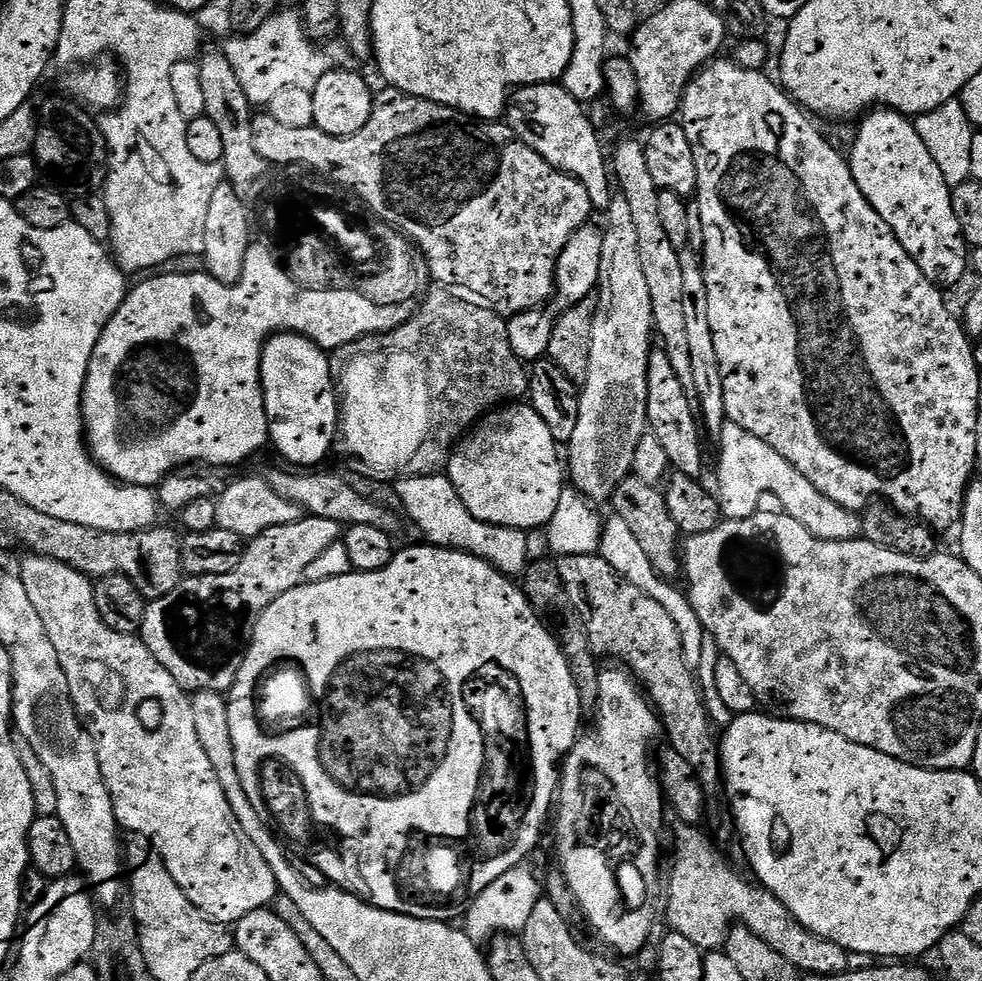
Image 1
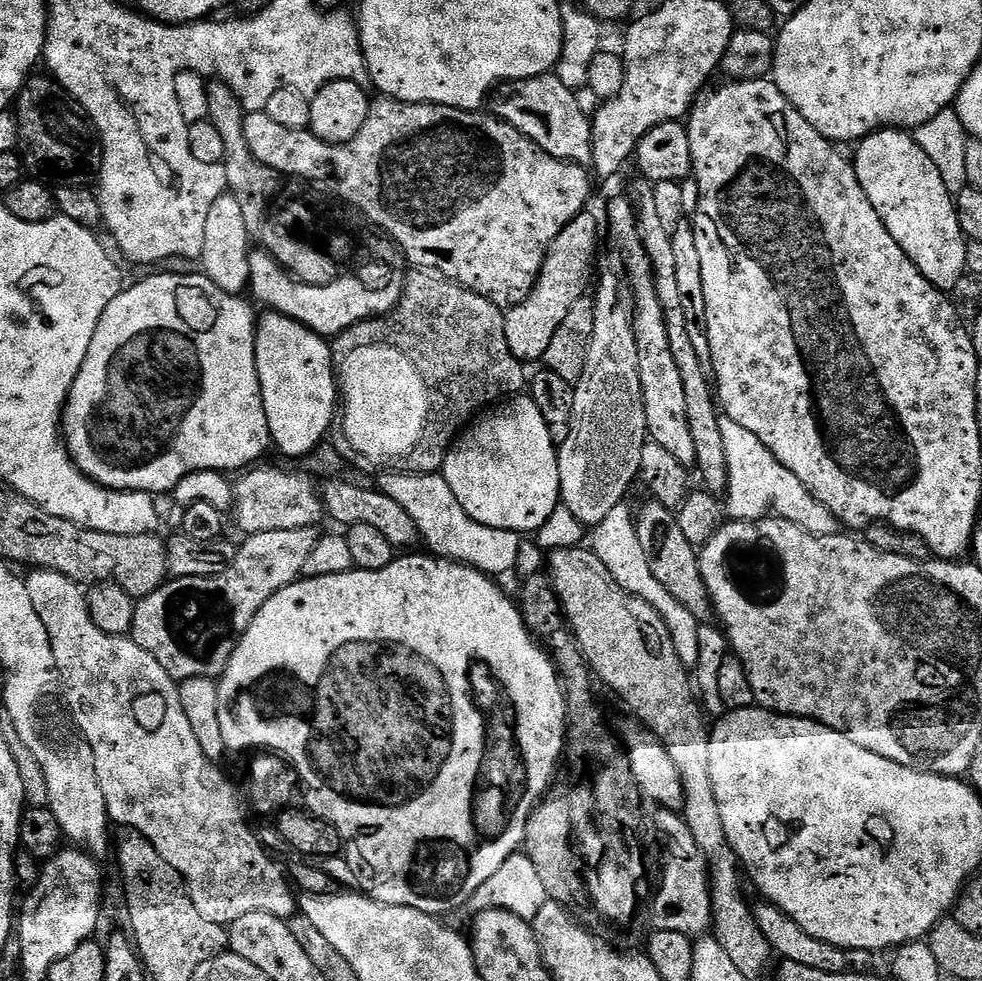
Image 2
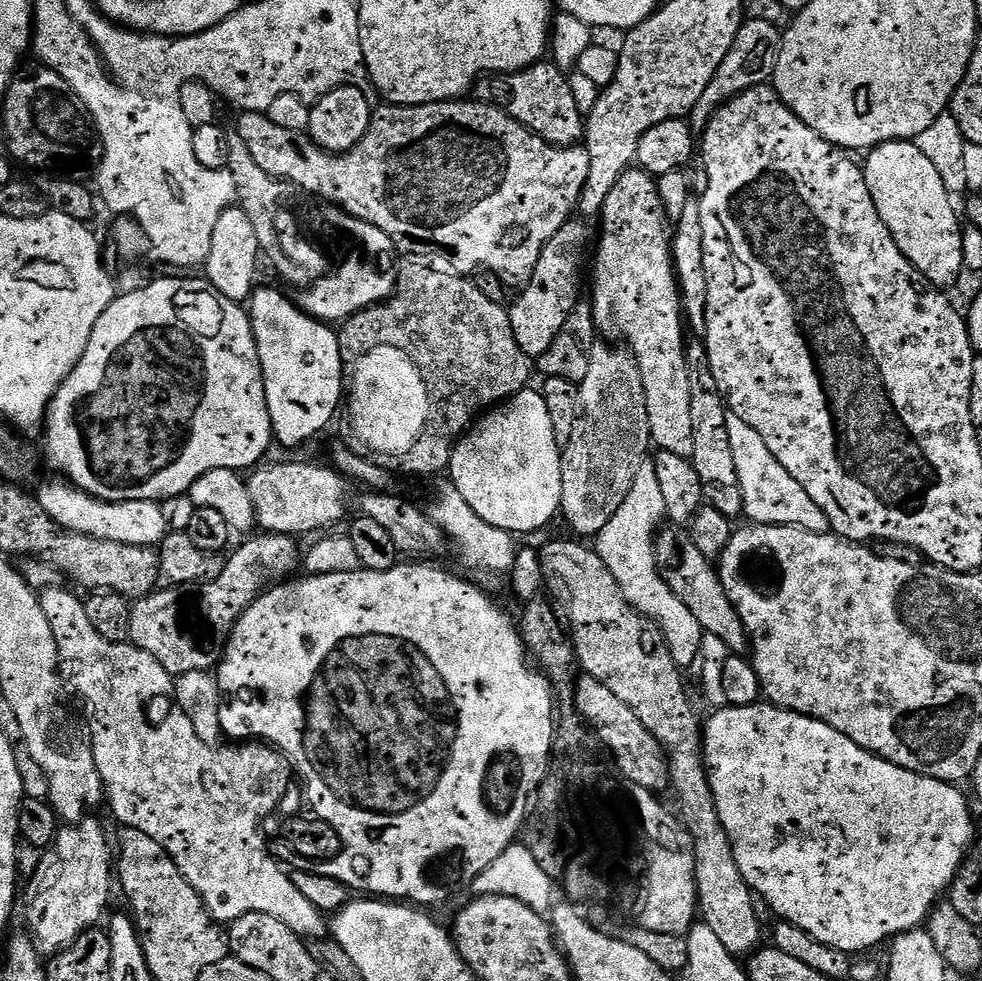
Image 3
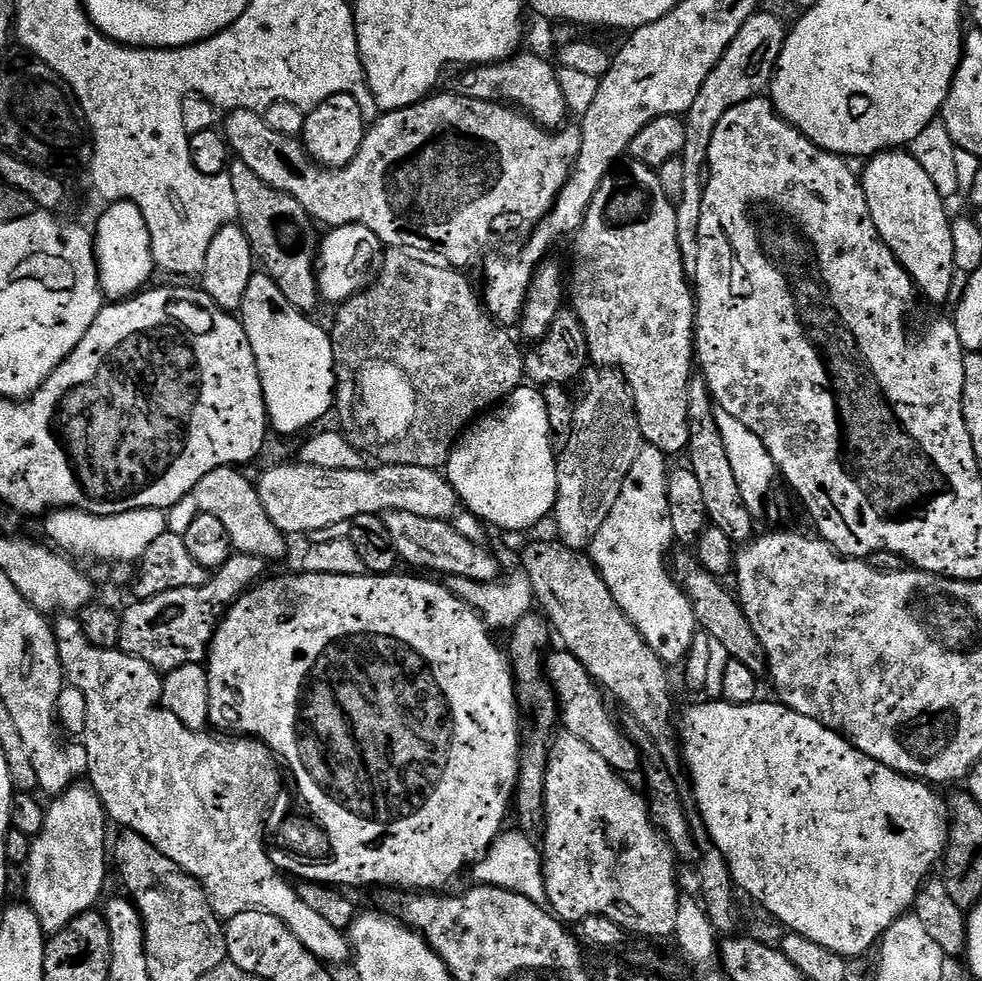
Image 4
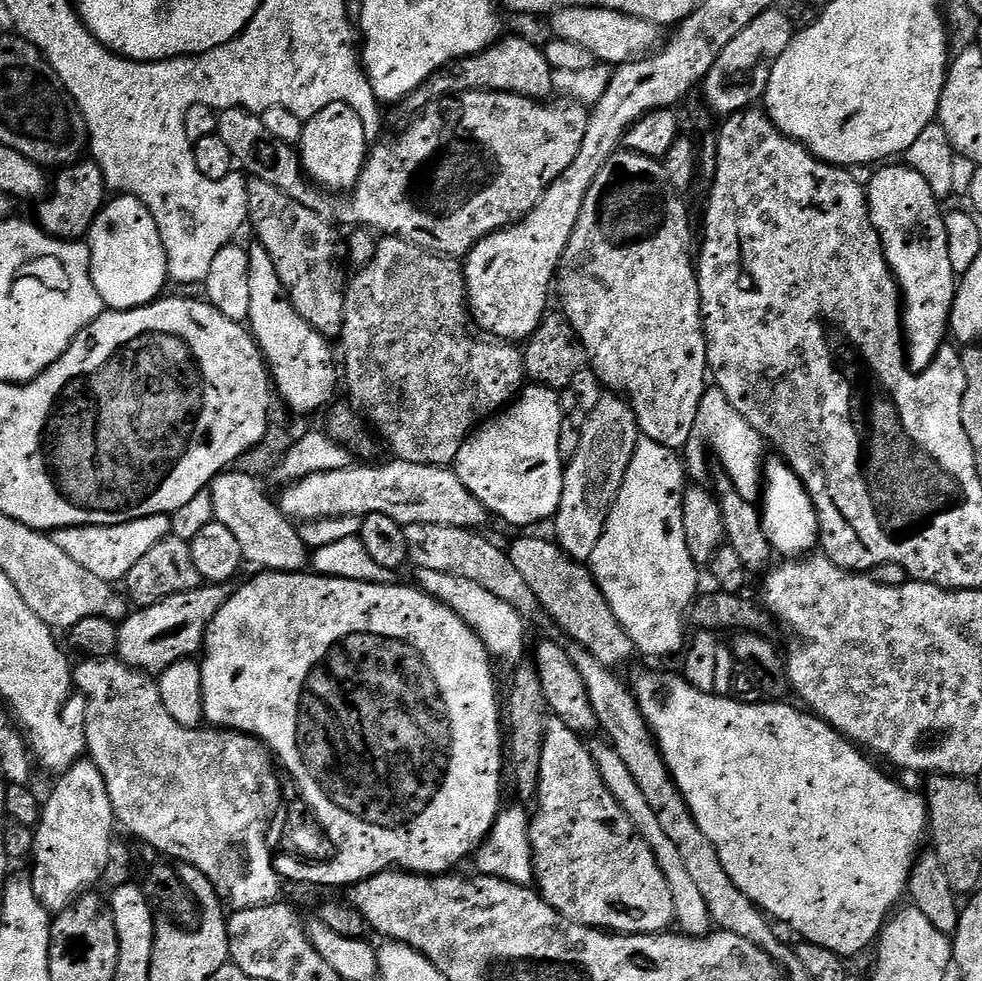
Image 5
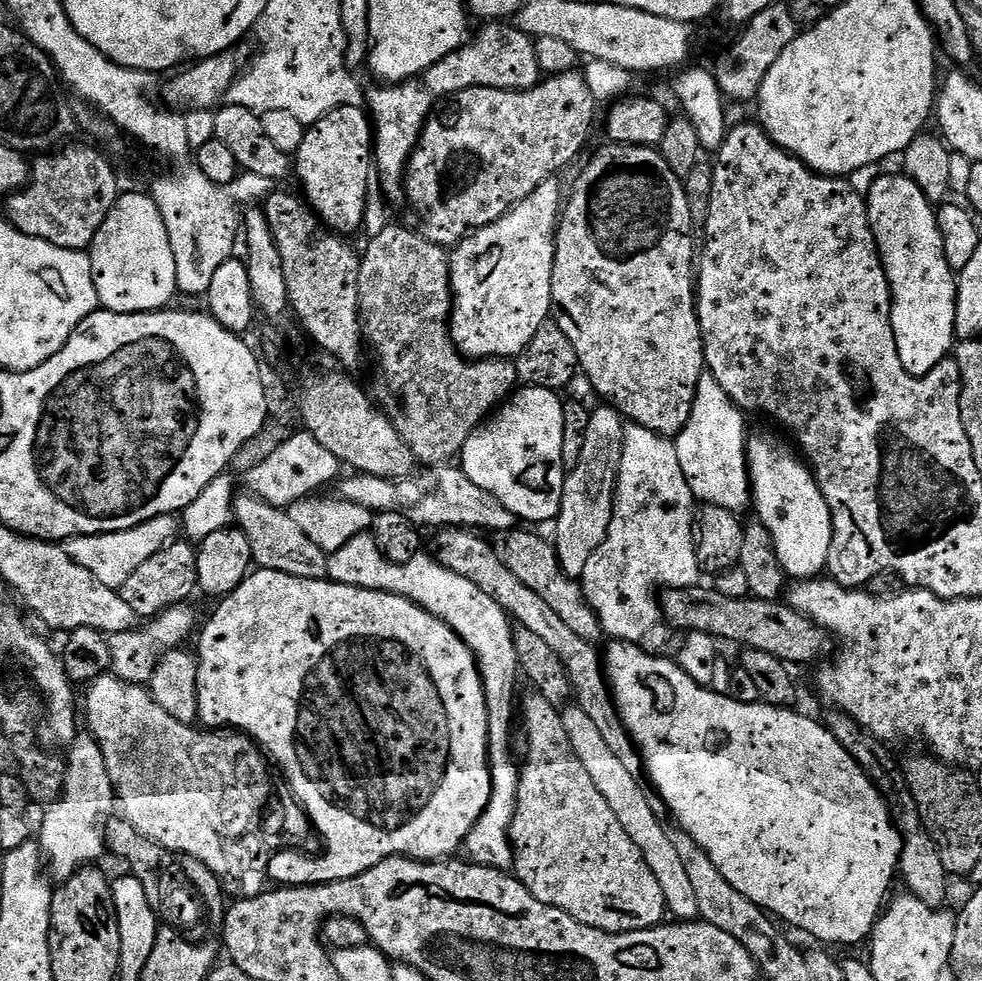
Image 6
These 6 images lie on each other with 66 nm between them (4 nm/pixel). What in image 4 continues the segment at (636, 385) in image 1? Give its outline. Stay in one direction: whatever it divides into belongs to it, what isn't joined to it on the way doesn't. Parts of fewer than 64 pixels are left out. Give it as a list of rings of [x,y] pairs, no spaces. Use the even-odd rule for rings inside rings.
[[[596,370],[596,373],[590,376],[587,377],[588,389],[585,390],[584,397],[579,397],[576,406],[570,442],[566,442],[566,450],[558,453],[556,461],[555,535],[559,543],[577,550],[591,549],[594,534],[602,530],[606,514],[614,510],[614,502],[618,502],[618,494],[622,494],[622,482],[626,482],[626,474],[630,474],[634,458],[638,458],[640,449],[645,447],[644,435],[638,426],[634,394],[624,380],[624,375],[619,370]]]

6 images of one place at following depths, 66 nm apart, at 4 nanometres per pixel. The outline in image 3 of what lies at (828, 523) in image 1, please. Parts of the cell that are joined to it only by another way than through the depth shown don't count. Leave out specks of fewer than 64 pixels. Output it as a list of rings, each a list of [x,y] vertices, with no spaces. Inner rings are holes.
[[[729,415],[726,418],[726,431],[730,433],[730,447],[734,449],[734,470],[738,470],[738,482],[742,486],[744,499],[743,515],[749,516],[752,524],[785,524],[791,528],[801,528],[807,532],[829,531],[828,519],[822,510],[818,510],[818,502],[790,478],[786,466],[766,450],[766,442],[758,438],[758,433],[750,430],[742,418]]]

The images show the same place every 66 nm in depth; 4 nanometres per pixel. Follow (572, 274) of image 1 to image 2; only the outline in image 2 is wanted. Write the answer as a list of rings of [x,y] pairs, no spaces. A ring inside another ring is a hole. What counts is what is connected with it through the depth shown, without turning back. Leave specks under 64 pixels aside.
[[[580,212],[563,228],[547,251],[534,290],[518,306],[505,311],[503,325],[506,329],[506,342],[509,343],[510,352],[521,363],[530,364],[534,360],[538,362],[543,359],[555,331],[566,318],[573,315],[583,301],[581,298],[588,286],[590,288],[593,283],[600,226],[591,212]]]

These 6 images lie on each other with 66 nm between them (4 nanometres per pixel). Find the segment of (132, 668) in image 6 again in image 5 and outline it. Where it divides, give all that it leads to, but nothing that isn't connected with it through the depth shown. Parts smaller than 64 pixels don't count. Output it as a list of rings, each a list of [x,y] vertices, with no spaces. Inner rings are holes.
[[[204,582],[201,583],[199,588],[178,594],[171,600],[154,602],[145,608],[137,607],[135,610],[129,611],[128,615],[119,621],[116,630],[118,634],[116,656],[132,668],[149,674],[165,672],[167,668],[174,666],[179,660],[193,659],[203,649],[204,635],[208,633],[208,627],[214,618],[214,614],[218,614],[218,610],[222,610],[222,606],[228,599],[230,599],[228,584],[209,584]]]

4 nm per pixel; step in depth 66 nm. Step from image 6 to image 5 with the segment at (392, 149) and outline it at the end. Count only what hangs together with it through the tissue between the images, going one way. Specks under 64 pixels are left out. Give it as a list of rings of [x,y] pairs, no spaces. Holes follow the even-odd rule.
[[[507,36],[497,40],[476,56],[464,57],[451,70],[444,70],[432,76],[418,91],[408,97],[407,107],[412,107],[412,110],[425,108],[433,100],[455,93],[457,90],[530,90],[533,97],[551,97],[554,92],[553,71],[550,62],[544,56],[543,47],[539,43],[531,44],[520,36]]]

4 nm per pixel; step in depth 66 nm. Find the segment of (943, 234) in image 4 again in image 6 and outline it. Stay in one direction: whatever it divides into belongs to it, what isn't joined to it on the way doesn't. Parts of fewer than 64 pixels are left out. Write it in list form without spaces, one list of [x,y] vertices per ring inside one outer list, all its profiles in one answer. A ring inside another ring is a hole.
[[[881,174],[866,193],[868,221],[880,251],[892,291],[892,329],[898,358],[912,376],[925,376],[949,359],[956,335],[957,273],[946,262],[937,209],[918,183],[908,175]]]

